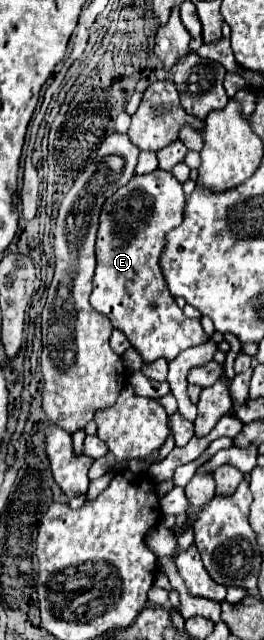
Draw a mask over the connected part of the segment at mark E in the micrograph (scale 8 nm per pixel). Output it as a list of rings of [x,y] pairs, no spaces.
[[[157,168],[151,174],[135,174],[111,198],[105,200],[97,230],[97,270],[91,306],[107,314],[115,328],[125,332],[131,346],[139,350],[145,362],[157,358],[173,360],[179,352],[205,344],[209,336],[199,320],[189,320],[177,306],[175,296],[167,290],[161,270],[165,238],[181,226],[187,198],[181,184],[171,172]]]

